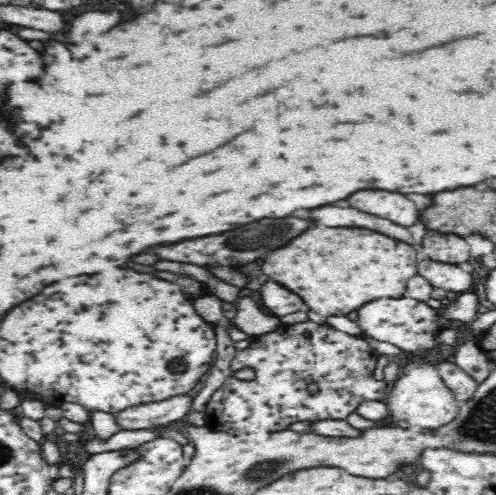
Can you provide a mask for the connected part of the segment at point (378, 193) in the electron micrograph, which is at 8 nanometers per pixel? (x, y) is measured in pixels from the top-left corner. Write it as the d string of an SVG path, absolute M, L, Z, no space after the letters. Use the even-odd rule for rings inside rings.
M360 190L346 198L346 204L350 208L388 218L392 222L398 222L402 226L410 226L410 222L416 222L418 210L414 202L410 202L402 194L392 194L386 190Z

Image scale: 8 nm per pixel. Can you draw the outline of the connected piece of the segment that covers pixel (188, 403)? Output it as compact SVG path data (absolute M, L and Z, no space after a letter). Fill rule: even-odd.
M186 393L134 406L114 415L115 421L122 430L154 429L178 424L193 412L192 400L192 396Z

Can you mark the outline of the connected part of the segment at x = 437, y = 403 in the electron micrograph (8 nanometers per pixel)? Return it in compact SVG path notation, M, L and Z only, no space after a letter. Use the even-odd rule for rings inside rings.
M410 364L400 370L398 380L391 384L394 386L387 400L389 415L394 416L396 420L404 420L414 426L422 428L443 428L450 424L460 412L460 406L454 398L454 394L446 388L446 384L439 376L439 371L430 364Z

